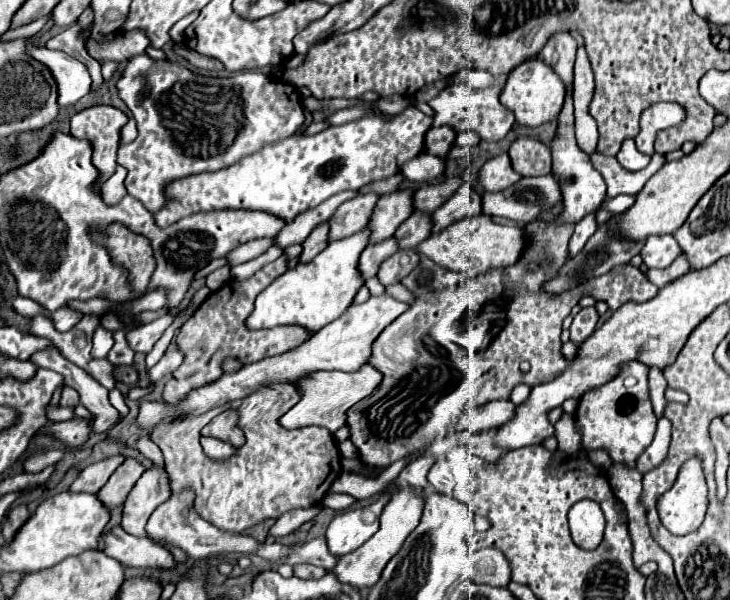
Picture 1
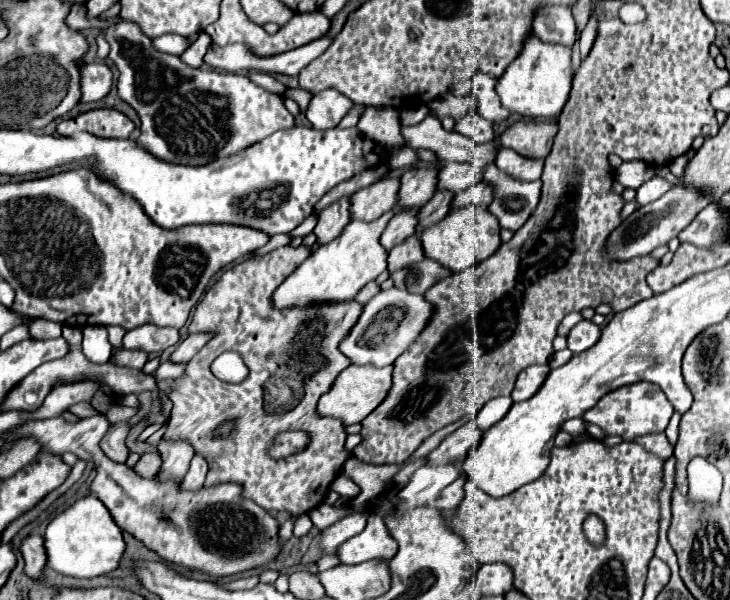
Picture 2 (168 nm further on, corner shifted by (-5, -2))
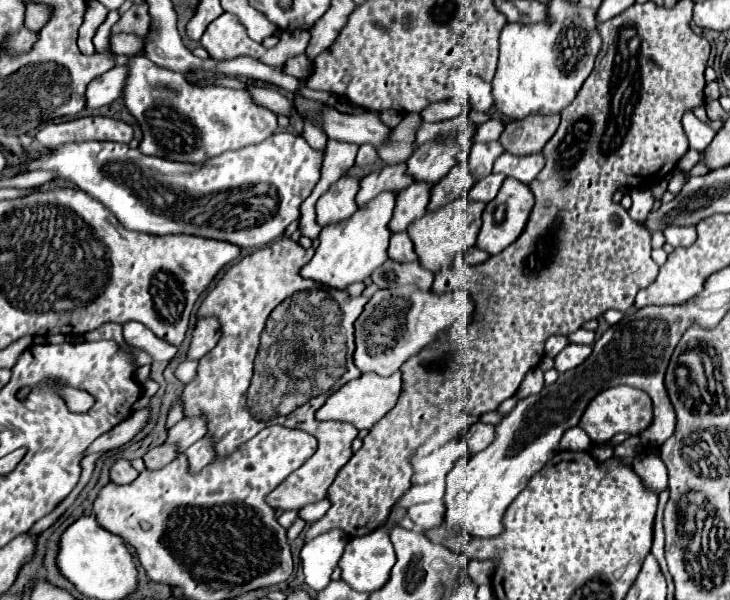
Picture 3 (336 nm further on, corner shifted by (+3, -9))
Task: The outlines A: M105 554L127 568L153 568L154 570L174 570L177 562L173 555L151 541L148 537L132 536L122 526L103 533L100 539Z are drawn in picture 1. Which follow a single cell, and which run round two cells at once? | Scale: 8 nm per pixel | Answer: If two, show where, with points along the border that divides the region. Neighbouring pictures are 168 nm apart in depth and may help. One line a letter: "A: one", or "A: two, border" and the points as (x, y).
A: one

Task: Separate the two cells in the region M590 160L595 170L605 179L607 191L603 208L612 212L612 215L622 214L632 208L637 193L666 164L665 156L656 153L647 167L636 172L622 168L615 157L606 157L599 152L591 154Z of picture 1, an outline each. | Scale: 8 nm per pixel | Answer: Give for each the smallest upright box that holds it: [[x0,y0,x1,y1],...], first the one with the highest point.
[[590,152,666,201],[603,195,637,215]]

